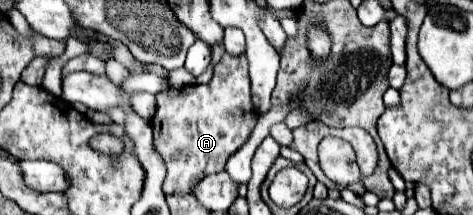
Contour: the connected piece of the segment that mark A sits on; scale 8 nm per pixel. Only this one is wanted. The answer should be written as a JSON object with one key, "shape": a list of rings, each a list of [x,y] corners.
{"shape":[[[224,54],[214,66],[214,76],[206,86],[168,86],[156,94],[156,100],[158,108],[150,126],[154,130],[154,150],[166,164],[164,194],[188,194],[202,176],[222,172],[228,156],[250,138],[258,116],[250,96],[246,56]]]}

